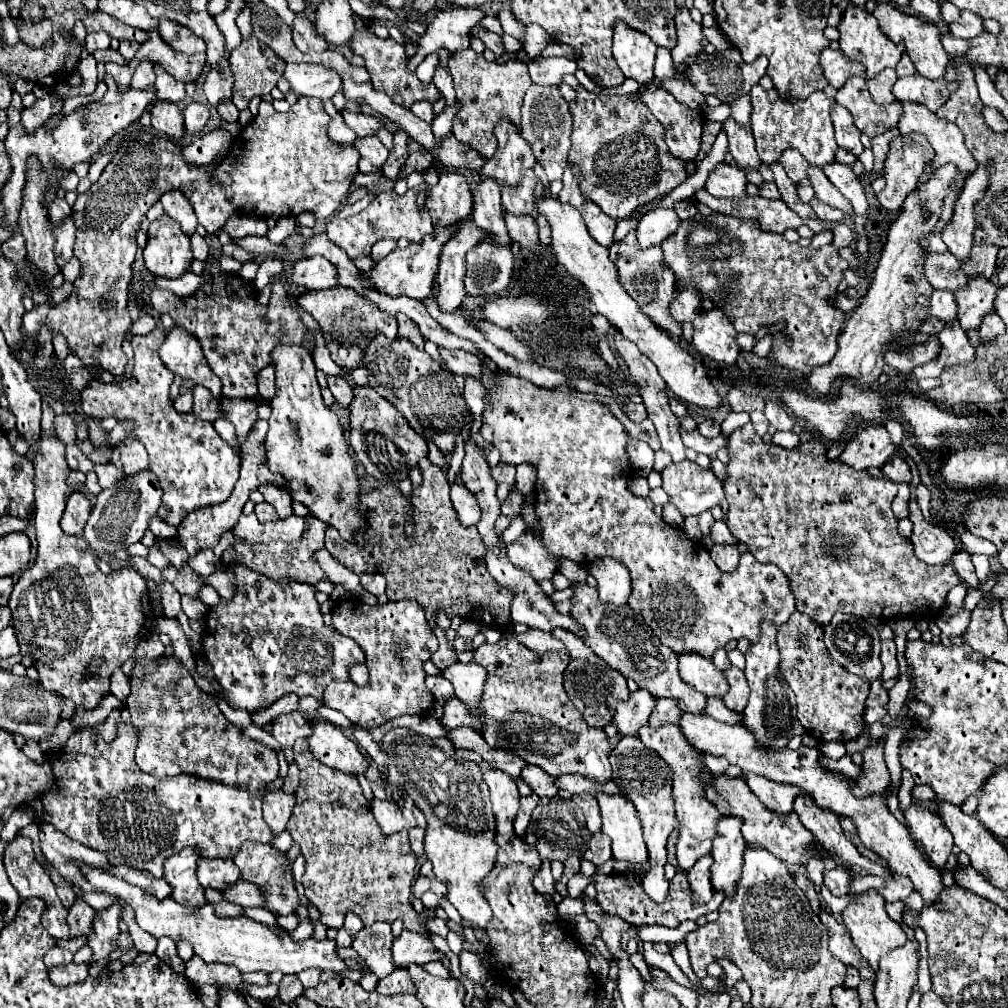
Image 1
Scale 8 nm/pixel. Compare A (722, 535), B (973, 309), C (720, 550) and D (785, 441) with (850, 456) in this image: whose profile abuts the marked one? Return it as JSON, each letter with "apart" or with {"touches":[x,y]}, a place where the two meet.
{"A":"apart","B":"apart","C":"apart","D":"apart"}

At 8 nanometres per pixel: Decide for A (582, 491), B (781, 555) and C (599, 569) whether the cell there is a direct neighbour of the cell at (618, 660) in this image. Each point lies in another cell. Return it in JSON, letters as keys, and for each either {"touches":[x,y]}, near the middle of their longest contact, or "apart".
{"A":{"touches":[651,631]},"B":"apart","C":{"touches":[606,602]}}

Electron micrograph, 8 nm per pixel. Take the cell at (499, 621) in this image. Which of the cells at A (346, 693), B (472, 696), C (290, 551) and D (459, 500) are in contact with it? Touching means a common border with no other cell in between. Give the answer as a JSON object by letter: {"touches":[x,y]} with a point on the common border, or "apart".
{"A":{"touches":[424,617]},"B":{"touches":[449,665]},"C":{"touches":[324,535]},"D":{"touches":[455,512]}}

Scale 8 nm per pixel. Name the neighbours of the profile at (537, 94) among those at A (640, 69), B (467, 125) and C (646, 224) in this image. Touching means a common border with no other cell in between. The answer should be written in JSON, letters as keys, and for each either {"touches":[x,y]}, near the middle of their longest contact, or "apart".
{"A":"apart","B":{"touches":[521,103]},"C":"apart"}

